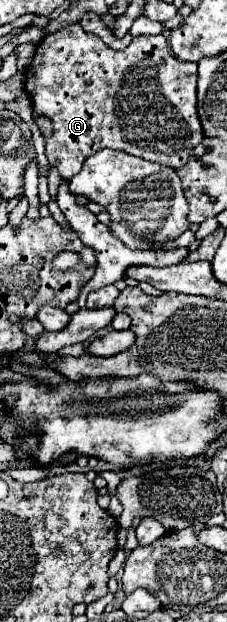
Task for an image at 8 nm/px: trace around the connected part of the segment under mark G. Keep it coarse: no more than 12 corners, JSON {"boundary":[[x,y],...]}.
{"boundary":[[72,23],[26,71],[68,181],[110,147],[172,169],[204,139],[198,65]]}

